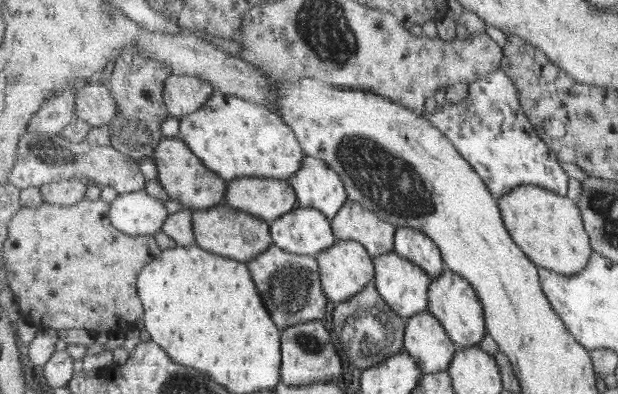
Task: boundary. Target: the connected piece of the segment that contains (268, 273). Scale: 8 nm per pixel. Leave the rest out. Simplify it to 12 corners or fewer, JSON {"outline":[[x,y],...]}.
{"outline":[[274,243],[248,262],[280,330],[320,320],[317,255]]}

